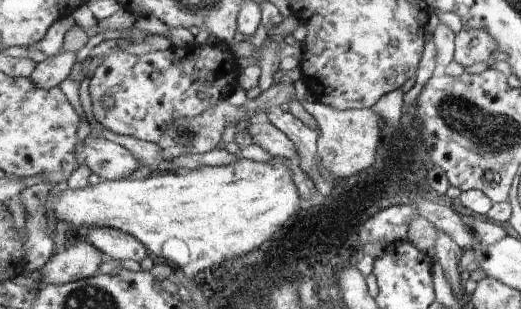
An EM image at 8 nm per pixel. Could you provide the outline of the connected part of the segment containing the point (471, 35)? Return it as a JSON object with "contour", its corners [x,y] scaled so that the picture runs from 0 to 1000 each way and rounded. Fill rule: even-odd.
{"contour":[[[908,94],[908,100],[885,100],[877,113],[877,172],[873,172],[873,197],[883,204],[893,223],[904,220],[912,207],[939,207],[950,204],[946,172],[960,162],[958,136],[935,100],[927,107],[927,94]]]}

